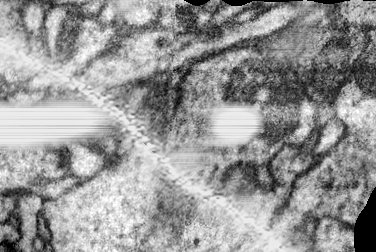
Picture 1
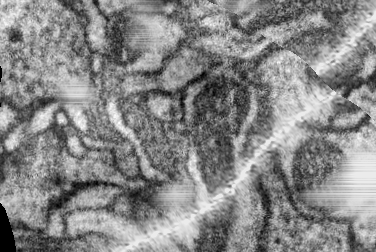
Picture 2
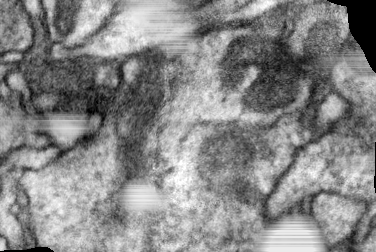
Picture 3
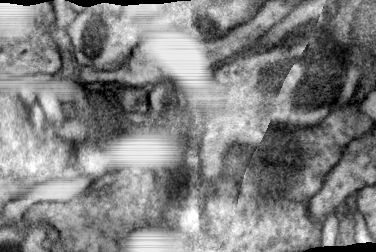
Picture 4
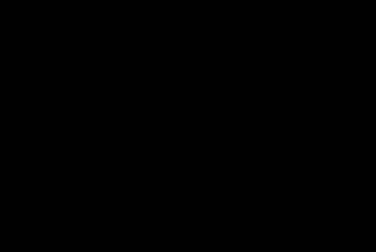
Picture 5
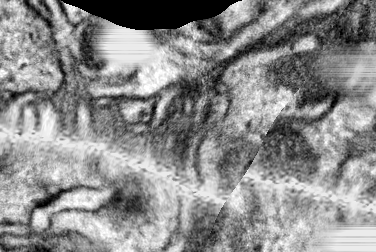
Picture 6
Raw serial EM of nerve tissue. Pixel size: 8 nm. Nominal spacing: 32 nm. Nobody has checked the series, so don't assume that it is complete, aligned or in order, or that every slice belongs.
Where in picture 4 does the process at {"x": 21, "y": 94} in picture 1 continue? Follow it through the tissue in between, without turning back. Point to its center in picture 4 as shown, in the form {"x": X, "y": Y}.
{"x": 28, "y": 92}

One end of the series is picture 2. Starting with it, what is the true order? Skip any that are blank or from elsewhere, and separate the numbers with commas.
2, 6, 4, 3, 1

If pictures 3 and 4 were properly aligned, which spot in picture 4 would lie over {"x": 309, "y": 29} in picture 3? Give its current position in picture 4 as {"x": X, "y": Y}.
{"x": 354, "y": 10}

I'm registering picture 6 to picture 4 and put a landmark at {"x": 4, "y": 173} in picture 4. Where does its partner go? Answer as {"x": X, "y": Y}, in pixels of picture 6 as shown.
{"x": 30, "y": 183}

